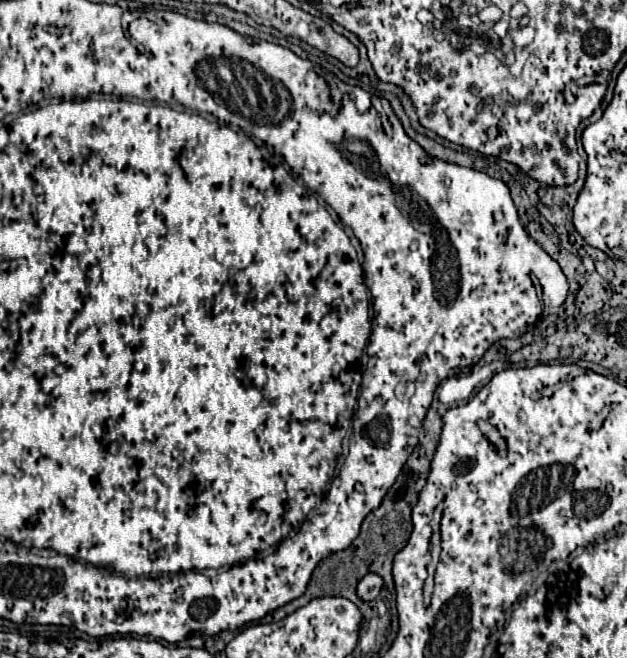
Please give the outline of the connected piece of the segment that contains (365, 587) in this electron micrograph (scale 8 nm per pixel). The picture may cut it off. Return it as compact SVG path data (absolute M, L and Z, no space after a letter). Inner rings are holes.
M367 574L367 576L361 578L359 584L357 584L357 596L359 596L361 600L365 600L365 602L367 602L367 600L373 600L373 598L379 594L381 586L383 586L381 576L377 576L377 574Z

